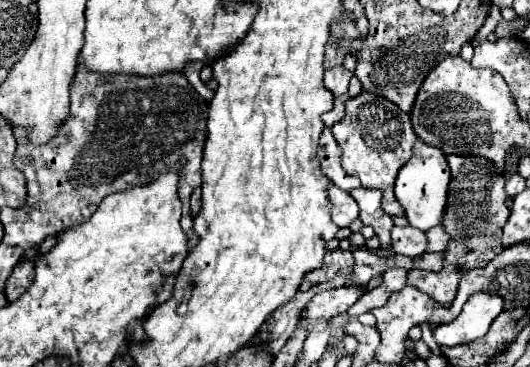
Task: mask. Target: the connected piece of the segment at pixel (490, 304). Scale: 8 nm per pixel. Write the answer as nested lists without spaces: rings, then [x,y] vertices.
[[[477,293],[465,303],[461,315],[455,321],[447,325],[437,325],[433,329],[435,343],[441,347],[471,343],[487,333],[489,325],[501,311],[503,311],[503,299],[499,295]]]

